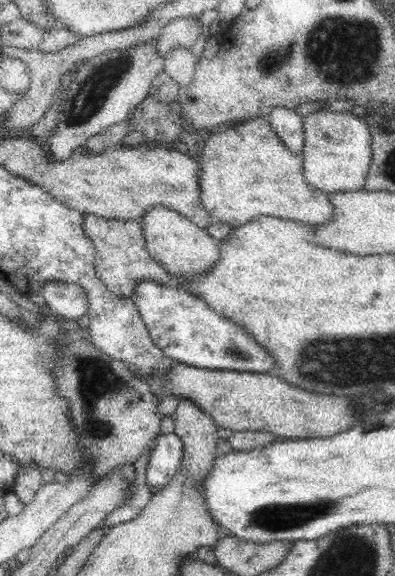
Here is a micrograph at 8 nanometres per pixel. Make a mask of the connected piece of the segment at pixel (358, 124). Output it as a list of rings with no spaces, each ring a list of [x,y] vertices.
[[[320,108],[302,118],[304,125],[303,171],[308,184],[328,194],[365,190],[372,160],[372,135],[367,121],[350,111],[332,112]]]

